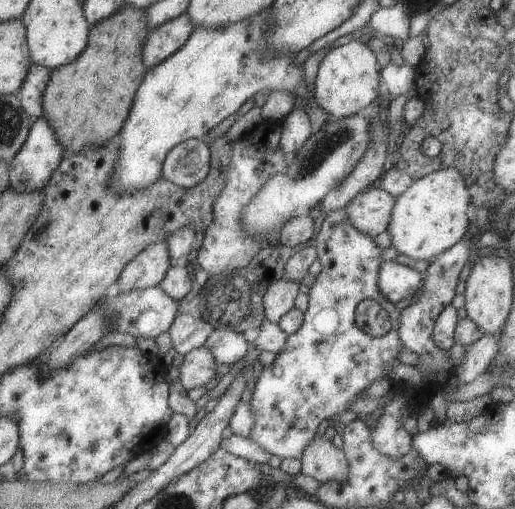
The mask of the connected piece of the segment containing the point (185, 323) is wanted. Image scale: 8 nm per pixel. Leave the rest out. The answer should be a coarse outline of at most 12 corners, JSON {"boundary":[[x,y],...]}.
{"boundary":[[178,313],[168,331],[174,352],[203,347],[214,328]]}

